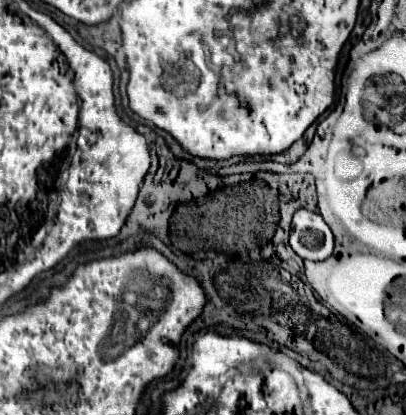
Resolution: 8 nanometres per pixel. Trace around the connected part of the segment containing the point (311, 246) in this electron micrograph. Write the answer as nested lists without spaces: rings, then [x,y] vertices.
[[[299,209],[291,221],[289,243],[301,259],[323,261],[333,251],[333,233],[319,213]]]

